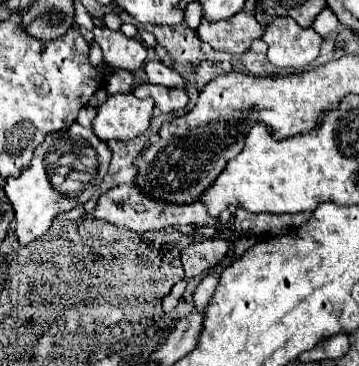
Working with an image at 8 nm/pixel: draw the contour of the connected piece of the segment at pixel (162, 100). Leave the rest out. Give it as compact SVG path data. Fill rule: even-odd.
M141 83L141 85L135 85L135 89L131 93L137 95L139 99L153 97L155 107L161 113L173 113L173 111L179 111L179 109L185 109L187 103L189 103L189 95L187 95L185 89L169 89L169 87L163 87L163 85Z

